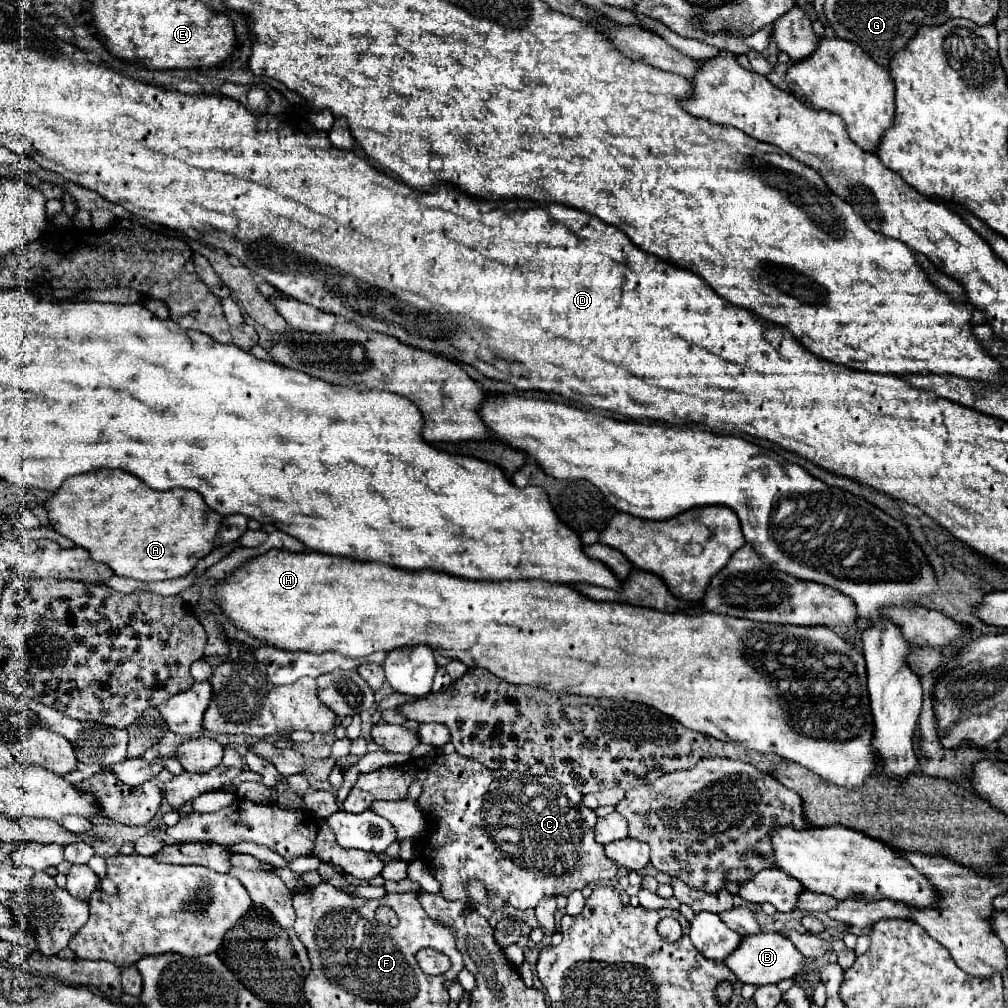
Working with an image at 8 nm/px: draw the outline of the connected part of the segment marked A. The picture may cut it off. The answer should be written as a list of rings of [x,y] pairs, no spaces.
[[[100,469],[68,477],[44,507],[48,509],[50,527],[72,539],[76,547],[86,549],[94,561],[108,565],[114,575],[132,577],[146,583],[188,575],[194,565],[214,549],[214,539],[222,521],[218,513],[206,507],[200,493],[188,489],[156,491],[138,481],[138,477],[120,469]]]

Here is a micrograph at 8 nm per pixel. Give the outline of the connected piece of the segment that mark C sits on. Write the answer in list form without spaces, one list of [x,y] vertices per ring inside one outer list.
[[[432,753],[432,755],[426,755],[426,757],[412,757],[404,765],[390,765],[390,767],[380,767],[380,769],[376,769],[372,773],[360,773],[356,785],[352,787],[352,791],[348,793],[348,797],[344,801],[344,811],[350,811],[350,813],[366,811],[372,805],[372,801],[376,801],[376,799],[384,799],[384,801],[406,799],[408,797],[408,787],[414,781],[418,781],[422,785],[422,793],[420,793],[416,803],[422,809],[422,813],[426,815],[426,819],[428,819],[426,833],[416,839],[418,841],[418,845],[416,845],[418,857],[430,867],[430,871],[436,877],[436,881],[442,885],[442,897],[446,897],[448,901],[470,901],[468,895],[464,893],[464,885],[466,885],[466,881],[476,879],[476,881],[482,881],[488,891],[494,891],[498,897],[502,897],[508,905],[512,905],[516,909],[534,909],[538,905],[538,901],[542,897],[546,897],[546,895],[554,895],[554,897],[556,895],[570,895],[572,891],[584,889],[588,883],[594,883],[598,879],[612,879],[612,877],[616,877],[618,865],[614,861],[610,861],[604,855],[604,847],[594,841],[594,825],[596,825],[598,817],[596,817],[596,813],[592,809],[582,805],[582,795],[572,785],[562,785],[562,783],[552,781],[548,777],[522,777],[520,773],[516,775],[516,773],[506,773],[506,771],[490,771],[490,769],[482,767],[478,761],[464,759],[458,753],[452,753],[452,755]]]

